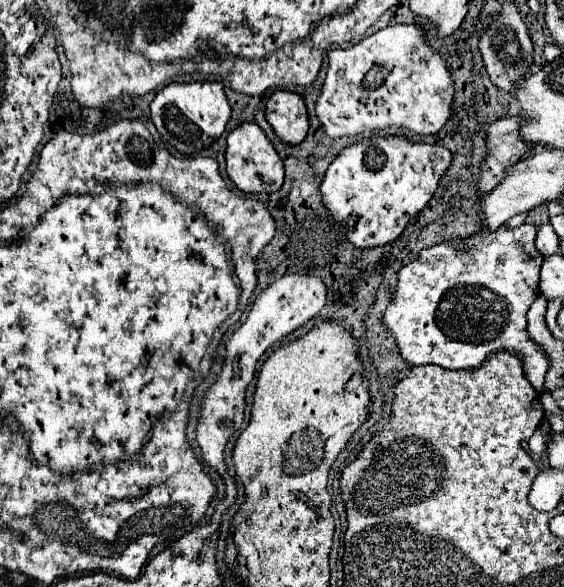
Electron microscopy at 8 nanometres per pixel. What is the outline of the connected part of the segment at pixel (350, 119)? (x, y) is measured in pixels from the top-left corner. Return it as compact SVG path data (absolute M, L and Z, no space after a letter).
M395 24L375 32L369 38L363 38L353 48L331 50L329 52L329 70L323 82L321 96L317 98L317 118L325 128L329 138L343 136L371 136L379 130L395 128L395 130L411 130L419 136L437 134L447 118L451 116L451 100L453 100L453 80L447 70L445 60L427 48L423 30L415 24Z

